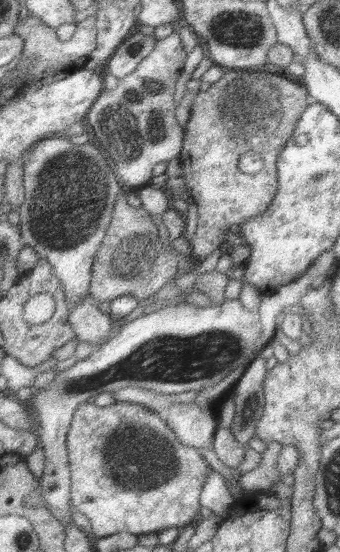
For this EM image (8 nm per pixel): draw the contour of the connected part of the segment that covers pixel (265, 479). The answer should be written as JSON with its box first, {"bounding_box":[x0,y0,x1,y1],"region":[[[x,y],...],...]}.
{"bounding_box":[239,440,281,492],"region":[[[269,440],[265,444],[265,452],[261,454],[261,464],[257,468],[253,468],[251,472],[239,474],[239,486],[243,492],[269,492],[273,482],[279,482],[279,472],[275,468],[277,456],[281,452],[279,442]]]}

